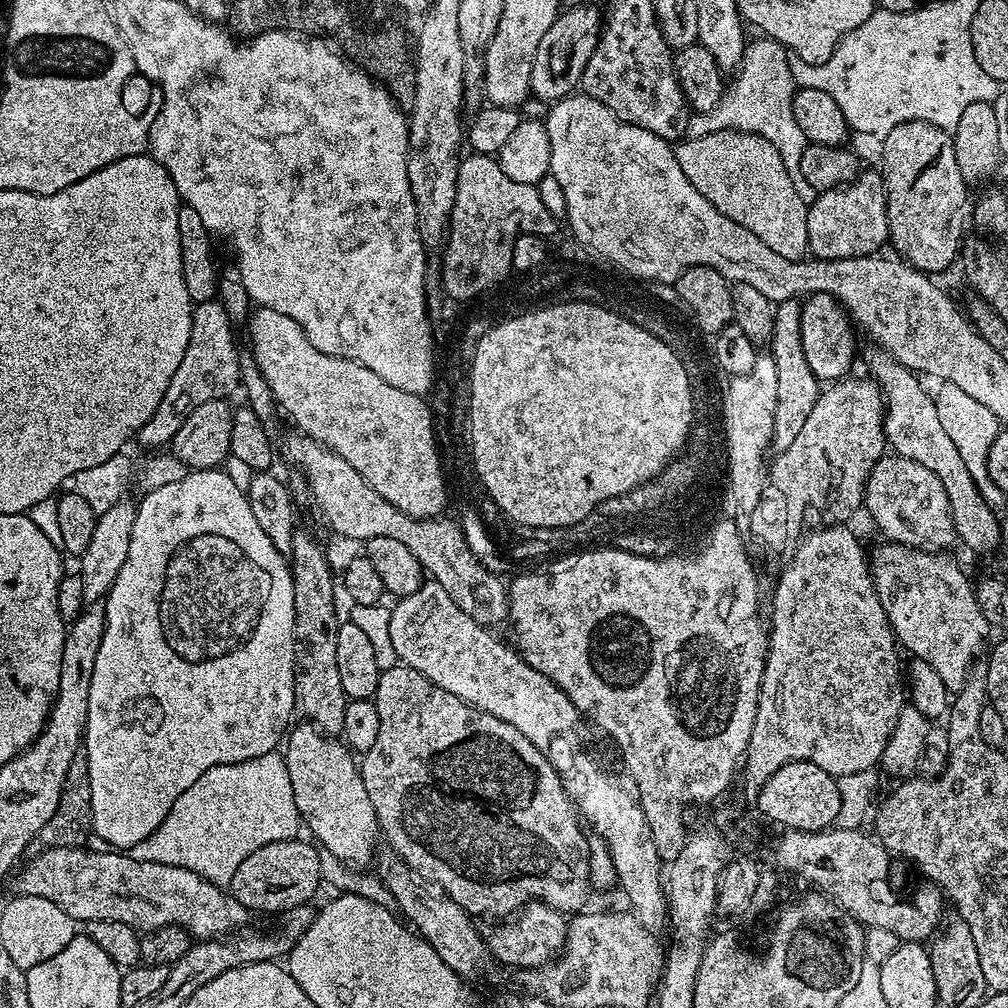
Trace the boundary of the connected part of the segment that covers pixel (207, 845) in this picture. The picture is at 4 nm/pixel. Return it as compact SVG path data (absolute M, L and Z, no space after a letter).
M274 751L246 762L223 764L206 770L206 774L202 774L202 778L198 778L190 790L177 798L156 833L144 841L142 851L149 860L185 868L211 884L228 886L234 878L234 870L238 870L238 866L242 866L242 862L246 862L246 858L254 854L258 846L297 839L301 835L300 830L302 832L302 821L295 805L290 770L286 770L283 755Z

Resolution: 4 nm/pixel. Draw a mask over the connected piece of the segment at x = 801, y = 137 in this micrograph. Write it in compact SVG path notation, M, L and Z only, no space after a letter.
M758 36L745 45L743 58L737 67L734 84L728 93L721 96L718 106L713 110L691 113L693 120L716 120L712 132L722 130L741 130L764 138L774 145L782 158L789 174L793 178L796 192L806 205L810 205L819 196L819 189L810 185L800 173L802 154L810 141L794 118L793 98L798 91L787 58L788 50L783 44L765 36Z

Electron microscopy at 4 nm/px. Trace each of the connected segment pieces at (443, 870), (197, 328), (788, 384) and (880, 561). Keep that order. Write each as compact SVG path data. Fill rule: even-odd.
M397 663L392 669L381 671L374 699L380 719L378 742L374 742L374 746L370 746L370 750L363 753L358 764L359 772L376 811L379 827L385 833L386 831L396 832L401 828L408 835L409 842L413 844L413 857L411 856L410 864L413 873L425 881L433 880L437 884L435 887L443 895L453 900L462 912L468 913L473 918L479 918L479 916L508 918L519 912L525 904L533 902L545 904L565 914L579 913L587 905L584 903L588 900L588 892L590 893L588 883L589 837L584 836L585 829L582 827L581 817L578 815L575 803L568 797L561 773L544 757L547 755L542 749L534 746L530 738L514 730L514 726L472 707L462 698L450 694L450 690L444 690L442 686L430 682L430 678L426 678L418 670L409 668L407 664Z
M219 299L207 300L204 304L198 304L193 307L192 310L192 325L190 326L190 342L186 346L186 354L182 354L182 366L178 366L178 370L174 370L174 378L170 378L170 386L166 386L166 394L162 398L162 402L158 402L158 410L154 410L154 414L152 417L148 419L143 426L140 427L138 433L138 441L140 440L140 444L144 448L156 448L152 450L160 450L163 446L171 445L172 439L174 438L174 434L176 433L176 429L178 427L178 422L183 420L185 416L188 415L189 412L193 412L195 408L198 406L202 406L202 402L214 402L215 400L223 400L225 398L231 397L231 392L241 387L242 377L240 375L240 357L241 353L239 351L236 352L236 340L232 337L232 325L234 325L234 320L228 314L227 307Z
M799 299L781 300L775 305L776 321L770 341L770 355L774 362L775 373L778 376L777 401L774 405L773 436L771 447L776 452L785 452L798 438L810 410L814 410L814 402L822 391L821 381L806 366L806 354L802 350L800 337L800 310L802 304Z
M880 542L871 550L870 571L897 645L908 651L909 657L928 662L949 693L960 692L984 639L990 635L986 618L978 610L973 581L968 581L948 554L936 555L891 542Z

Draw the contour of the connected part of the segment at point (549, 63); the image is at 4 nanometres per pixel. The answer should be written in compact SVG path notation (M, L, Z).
M574 6L565 10L557 13L532 55L531 93L547 102L561 100L579 87L582 70L596 49L602 27L601 13L599 16L594 8Z

